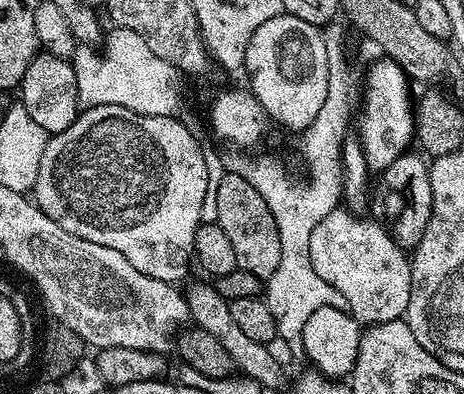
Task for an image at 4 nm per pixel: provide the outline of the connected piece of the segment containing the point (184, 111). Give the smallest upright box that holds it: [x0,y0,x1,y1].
[75,28,203,139]

